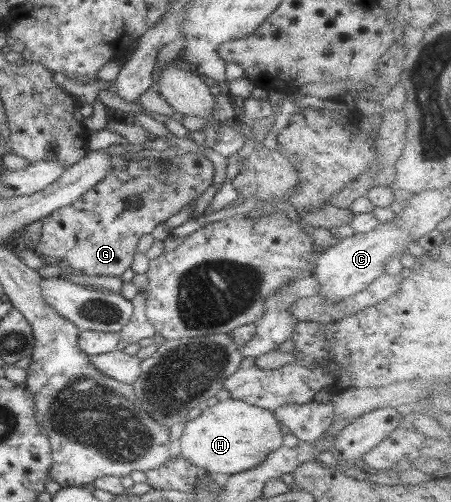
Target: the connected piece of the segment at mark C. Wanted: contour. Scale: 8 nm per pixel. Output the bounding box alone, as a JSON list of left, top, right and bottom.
[311,223,410,303]

